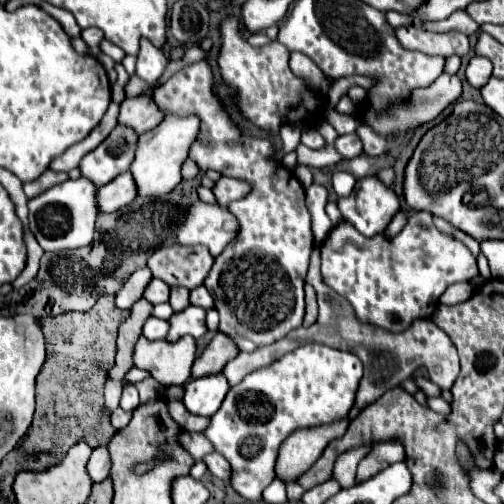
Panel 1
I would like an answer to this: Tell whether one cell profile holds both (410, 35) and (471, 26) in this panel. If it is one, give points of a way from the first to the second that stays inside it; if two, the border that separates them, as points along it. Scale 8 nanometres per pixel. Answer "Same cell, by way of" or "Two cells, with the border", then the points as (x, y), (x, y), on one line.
Two cells, with the border (420, 25), (421, 29), (431, 30), (435, 33), (444, 33), (449, 32), (450, 30), (455, 30), (466, 34), (466, 36), (469, 36)

